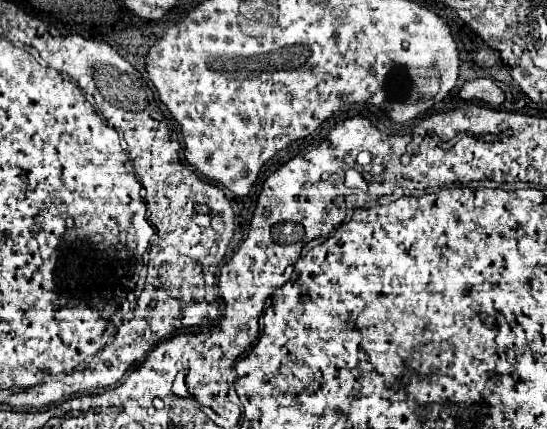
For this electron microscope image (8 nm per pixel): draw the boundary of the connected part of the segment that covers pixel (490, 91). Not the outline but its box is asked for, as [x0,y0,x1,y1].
[459,78,505,106]

